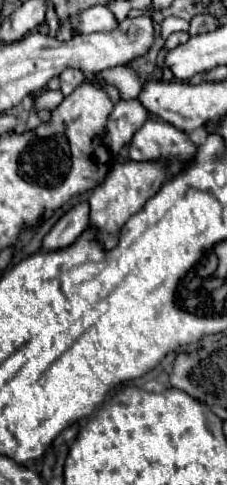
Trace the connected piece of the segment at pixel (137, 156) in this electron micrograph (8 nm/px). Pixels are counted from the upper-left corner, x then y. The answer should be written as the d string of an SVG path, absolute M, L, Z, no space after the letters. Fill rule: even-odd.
M147 119L129 141L129 157L133 161L169 159L171 175L179 173L195 151L197 145L183 131L161 119Z

